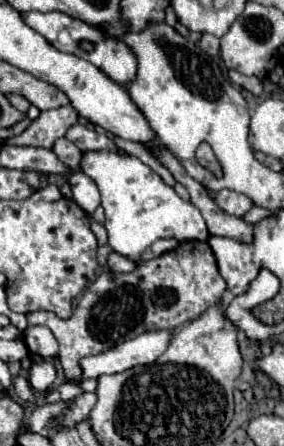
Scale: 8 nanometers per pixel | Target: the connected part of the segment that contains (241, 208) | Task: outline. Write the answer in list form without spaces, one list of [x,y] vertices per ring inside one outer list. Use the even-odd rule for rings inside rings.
[[[221,190],[221,192],[217,194],[215,202],[217,202],[217,206],[219,206],[221,210],[225,210],[225,212],[231,214],[231,216],[243,216],[243,214],[247,214],[247,212],[255,206],[255,204],[251,202],[251,198],[247,198],[245,194],[237,194],[237,192],[233,192],[233,190]]]

